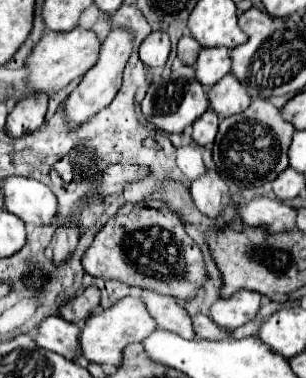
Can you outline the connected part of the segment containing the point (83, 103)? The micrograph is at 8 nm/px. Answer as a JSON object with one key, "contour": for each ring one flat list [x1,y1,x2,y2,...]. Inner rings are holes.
{"contour":[[119,27,119,29,113,29,107,39,103,41,103,47,101,47,101,57,99,61,91,67,91,71,87,71,81,79,81,83,77,85,77,89,67,97,67,101,63,103,63,109,65,109,65,117,67,117,67,123,69,125,81,125,85,123,91,115,95,115,97,111,101,111,103,107,107,107,115,93,119,91,121,87,121,77,123,77,123,69,129,61,133,53,133,35,129,29,125,27]]}

